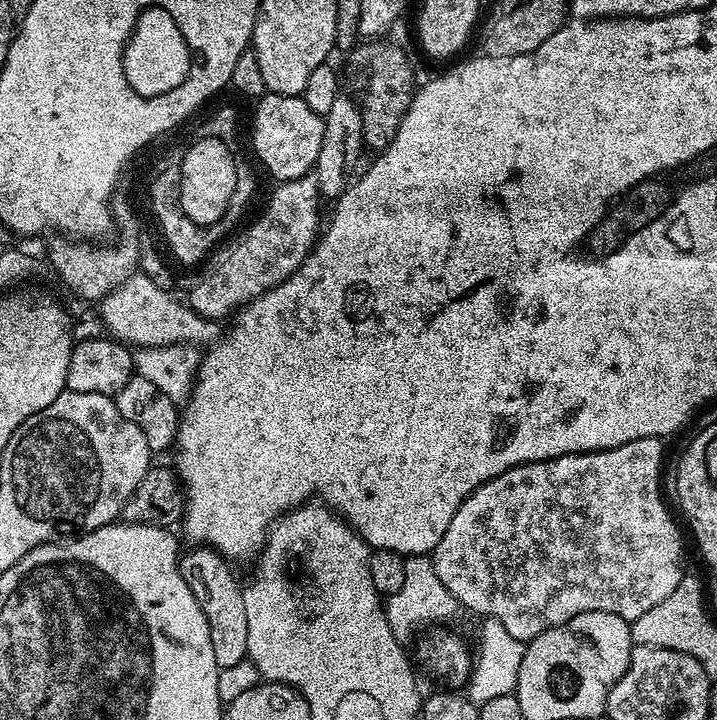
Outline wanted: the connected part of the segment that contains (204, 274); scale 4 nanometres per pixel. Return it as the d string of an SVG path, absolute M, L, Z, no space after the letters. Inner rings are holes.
M315 175L286 180L277 183L275 187L264 213L237 240L229 239L221 243L203 261L199 269L200 277L197 278L192 293L186 296L186 303L205 320L223 321L223 316L231 317L263 292L270 291L290 278L290 274L298 270L298 266L308 257L316 243L322 228L322 197Z

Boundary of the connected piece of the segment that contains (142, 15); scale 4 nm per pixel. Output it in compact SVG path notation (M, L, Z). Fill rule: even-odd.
M136 12L132 16L132 28L128 28L128 36L120 40L120 72L124 72L124 84L128 84L128 92L136 96L136 100L160 100L160 96L168 96L168 92L176 92L176 88L184 88L188 80L192 80L192 68L196 68L196 48L188 48L185 40L179 35L170 38L172 16L170 12L162 13L163 38L155 40L155 15L148 12Z

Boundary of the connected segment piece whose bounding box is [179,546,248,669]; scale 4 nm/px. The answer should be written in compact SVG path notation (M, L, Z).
M207 546L189 547L189 552L179 557L180 573L186 578L186 586L198 598L202 614L210 626L210 642L214 646L214 662L220 669L238 666L248 655L246 646L246 602L244 588L232 573L233 565L225 560L221 552Z

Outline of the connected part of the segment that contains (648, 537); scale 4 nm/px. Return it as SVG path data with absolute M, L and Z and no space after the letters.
M658 436L638 438L638 442L626 442L622 446L607 448L601 452L575 452L553 460L519 464L516 468L498 474L490 482L478 486L464 499L462 506L458 506L454 518L450 518L450 526L446 526L446 534L442 534L442 542L438 542L438 546L430 553L434 574L438 574L438 582L442 582L442 586L456 599L461 609L469 608L470 611L477 612L480 618L502 622L502 626L506 626L506 630L510 630L514 638L525 642L587 612L618 614L618 618L629 622L642 618L646 610L658 606L662 598L670 595L674 586L678 586L680 579L686 575L685 569L680 569L680 555L684 552L684 544L680 541L680 532L664 505L663 494L660 493L664 444L665 441Z

